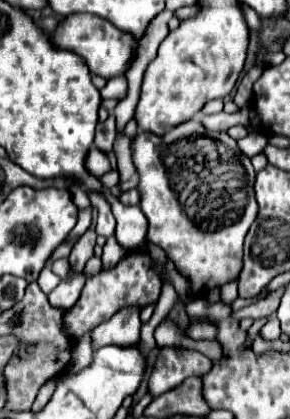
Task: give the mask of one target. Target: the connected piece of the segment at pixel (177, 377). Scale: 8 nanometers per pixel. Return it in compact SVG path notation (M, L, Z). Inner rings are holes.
M173 346L161 348L149 376L149 392L159 396L181 384L187 376L203 376L209 368L211 360L197 350L177 350Z

